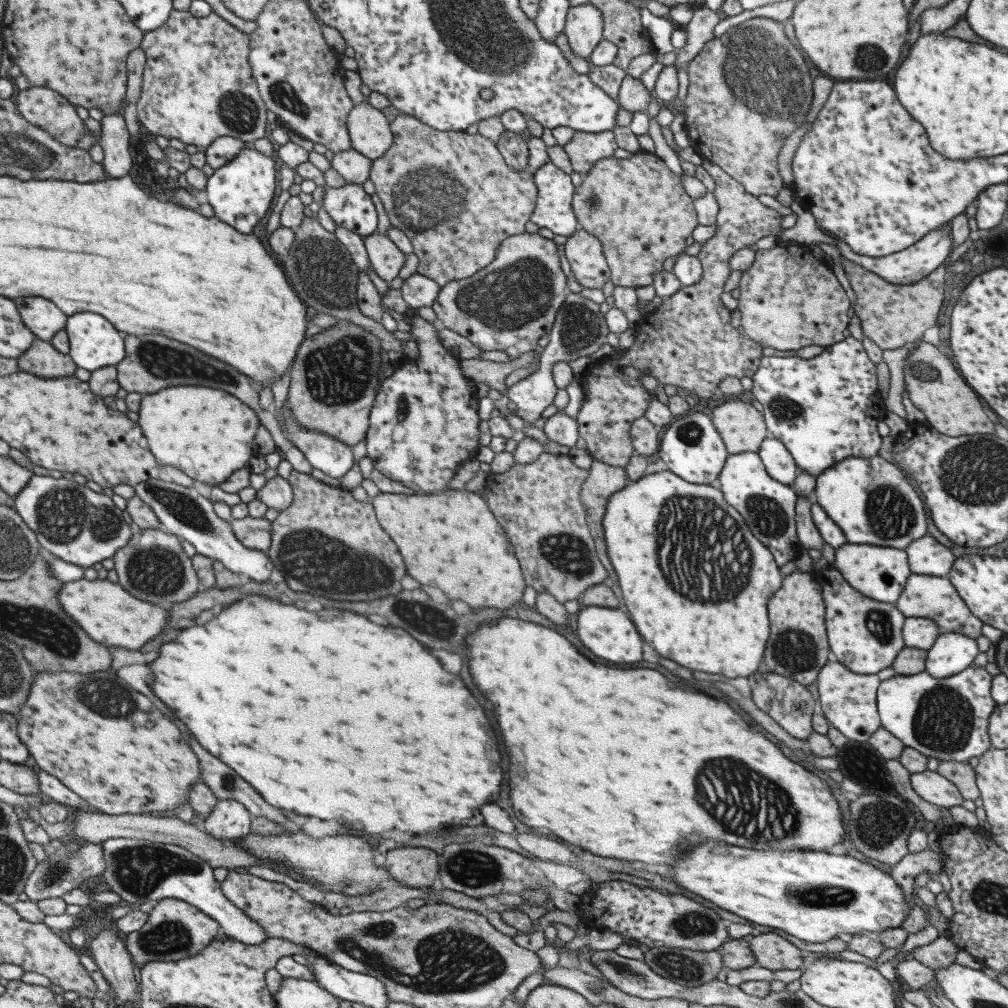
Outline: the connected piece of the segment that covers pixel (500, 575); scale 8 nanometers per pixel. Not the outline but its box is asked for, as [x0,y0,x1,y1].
[369,488,526,611]

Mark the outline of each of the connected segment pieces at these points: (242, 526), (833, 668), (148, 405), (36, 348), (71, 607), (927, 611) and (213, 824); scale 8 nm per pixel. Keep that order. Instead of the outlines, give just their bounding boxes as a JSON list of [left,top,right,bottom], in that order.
[[229,517,270,553],[816,662,880,740],[136,386,260,486],[16,338,76,378],[55,579,168,650],[894,573,982,639],[203,800,251,843]]

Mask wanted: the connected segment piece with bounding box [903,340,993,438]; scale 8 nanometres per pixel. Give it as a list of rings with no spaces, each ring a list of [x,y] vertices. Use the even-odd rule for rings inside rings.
[[[919,341],[904,360],[904,389],[907,390],[909,400],[924,414],[928,426],[945,436],[963,438],[971,434],[993,434],[993,422],[983,412],[977,396],[969,392],[969,386],[957,372],[953,378],[953,372],[955,370],[951,362],[935,346]]]

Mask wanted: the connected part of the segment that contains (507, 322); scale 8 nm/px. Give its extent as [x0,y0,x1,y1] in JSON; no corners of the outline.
[430,232,569,360]

